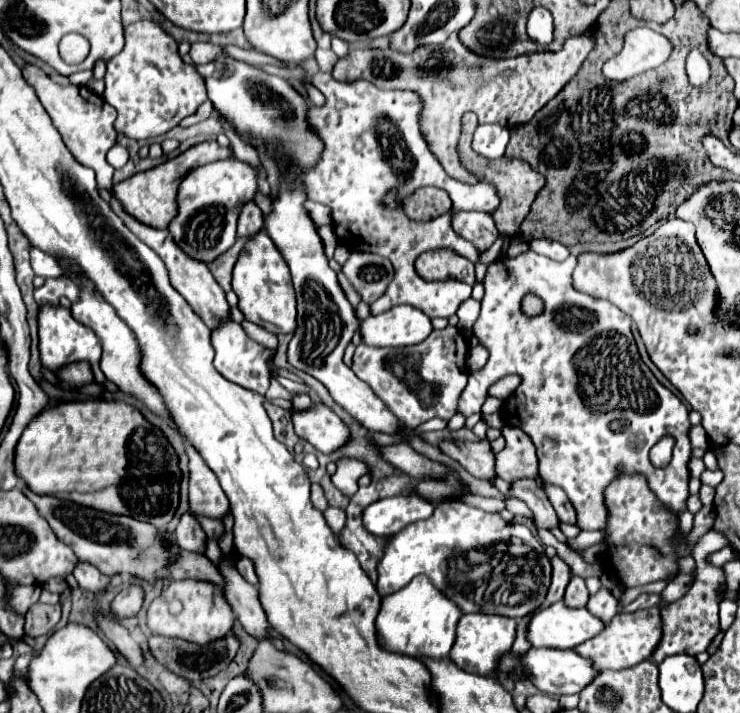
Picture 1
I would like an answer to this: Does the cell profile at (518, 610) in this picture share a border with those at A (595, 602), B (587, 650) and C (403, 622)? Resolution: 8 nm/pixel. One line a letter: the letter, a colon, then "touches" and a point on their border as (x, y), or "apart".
A: apart
B: apart
C: touches (432, 586)

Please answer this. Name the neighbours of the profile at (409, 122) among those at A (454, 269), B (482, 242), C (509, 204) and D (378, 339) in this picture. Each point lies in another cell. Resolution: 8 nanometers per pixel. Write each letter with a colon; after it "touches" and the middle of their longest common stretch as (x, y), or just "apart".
A: touches (442, 280)
B: touches (460, 235)
C: touches (495, 191)
D: touches (404, 304)

